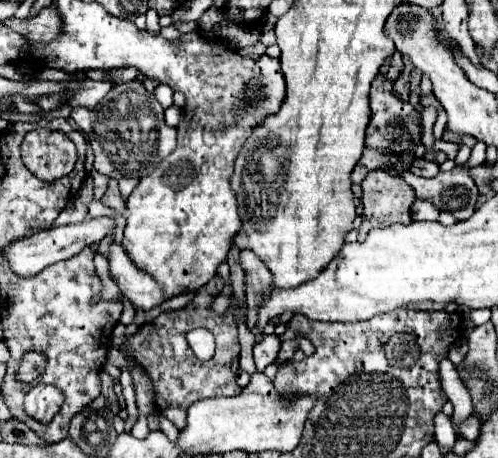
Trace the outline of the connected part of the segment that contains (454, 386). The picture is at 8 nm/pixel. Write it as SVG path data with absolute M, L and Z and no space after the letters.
M448 358L442 360L440 366L440 378L442 378L442 388L448 396L448 400L454 406L454 416L452 416L452 424L454 428L460 426L460 422L464 422L468 416L472 416L474 406L472 406L472 398L466 390L466 386L462 384L456 368L452 366L452 362Z

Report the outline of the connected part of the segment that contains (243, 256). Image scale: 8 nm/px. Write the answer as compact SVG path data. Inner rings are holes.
M240 252L240 262L246 272L246 300L248 300L248 328L254 328L258 322L258 308L262 306L262 294L268 286L272 286L272 274L262 264L262 260L250 252Z

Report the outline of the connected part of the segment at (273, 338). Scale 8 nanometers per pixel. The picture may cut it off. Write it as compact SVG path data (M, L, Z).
M270 334L270 336L264 336L264 340L253 347L253 359L258 372L264 372L264 368L268 364L276 362L278 352L280 352L280 344L282 344L280 338L276 334Z

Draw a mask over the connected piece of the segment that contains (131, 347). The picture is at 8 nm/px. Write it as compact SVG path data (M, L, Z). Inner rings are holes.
M220 276L212 278L184 308L162 312L156 320L142 324L140 330L134 332L126 342L126 354L138 360L138 364L146 370L154 384L158 410L170 422L174 422L178 430L186 428L186 412L194 402L216 396L238 396L242 392L242 388L236 384L236 374L230 368L232 358L240 354L238 316L234 314L238 302L232 298L232 306L226 314L222 314L228 318L212 312L212 302L222 294L224 286L226 282ZM194 328L208 328L216 338L216 354L214 358L210 358L210 362L200 362L186 342L186 334Z

